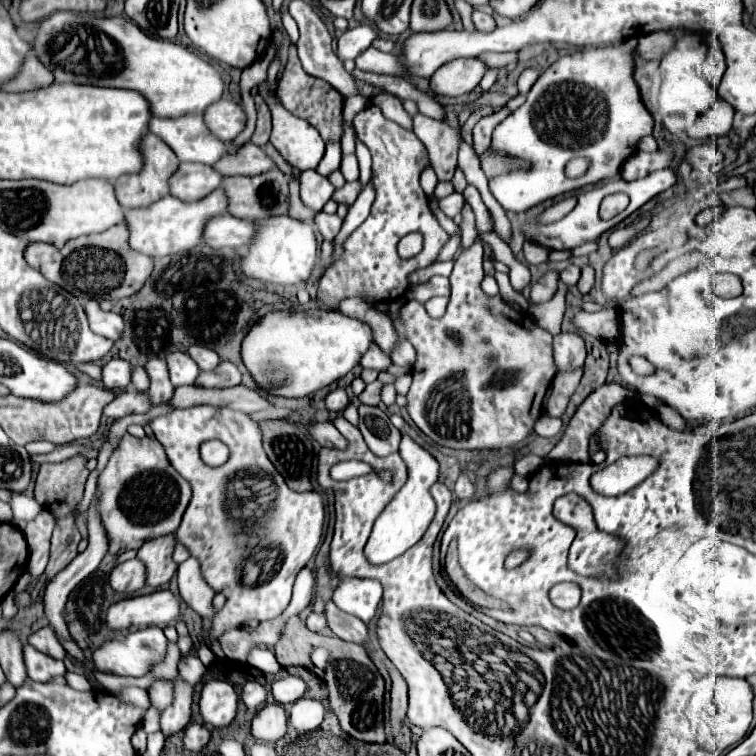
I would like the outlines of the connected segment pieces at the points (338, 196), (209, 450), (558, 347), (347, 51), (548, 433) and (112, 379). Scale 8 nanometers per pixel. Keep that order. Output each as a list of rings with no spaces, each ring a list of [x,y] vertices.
[[[347,182],[343,188],[339,188],[339,190],[335,190],[335,194],[333,194],[333,200],[335,202],[345,202],[345,204],[353,204],[355,202],[355,198],[359,196],[359,190],[361,190],[361,184],[359,182]]]
[[[209,440],[201,444],[201,458],[207,466],[221,466],[229,460],[229,448],[219,440]]]
[[[575,332],[557,334],[553,338],[553,362],[555,362],[557,374],[581,368],[585,362],[583,338]]]
[[[361,24],[349,28],[337,40],[337,56],[339,60],[355,60],[363,50],[367,50],[377,38],[377,28],[373,24]]]
[[[547,414],[539,417],[535,422],[535,434],[543,436],[543,438],[553,438],[563,430],[563,422],[561,418],[552,418]]]
[[[113,358],[103,366],[103,384],[109,390],[125,390],[131,386],[133,364],[127,360]]]

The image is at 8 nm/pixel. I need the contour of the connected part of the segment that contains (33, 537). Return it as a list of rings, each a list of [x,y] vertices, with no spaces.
[[[45,510],[43,514],[37,516],[37,520],[27,522],[27,526],[23,530],[23,536],[25,536],[27,544],[29,544],[29,574],[31,574],[29,588],[45,572],[53,526],[55,526],[55,518],[53,518],[53,514],[49,510]]]

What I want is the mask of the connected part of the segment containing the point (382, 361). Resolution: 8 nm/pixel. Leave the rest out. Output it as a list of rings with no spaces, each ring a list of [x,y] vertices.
[[[371,344],[369,352],[365,352],[363,358],[361,358],[361,366],[363,366],[363,368],[369,368],[369,370],[383,372],[383,370],[387,370],[387,368],[391,366],[391,358],[385,356],[385,354],[379,350],[377,344]]]

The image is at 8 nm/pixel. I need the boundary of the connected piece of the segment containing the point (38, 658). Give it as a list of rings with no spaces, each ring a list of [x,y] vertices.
[[[29,644],[23,648],[23,660],[25,660],[27,676],[35,682],[47,682],[57,674],[65,674],[65,664],[61,660],[53,660],[51,656],[37,652]]]

